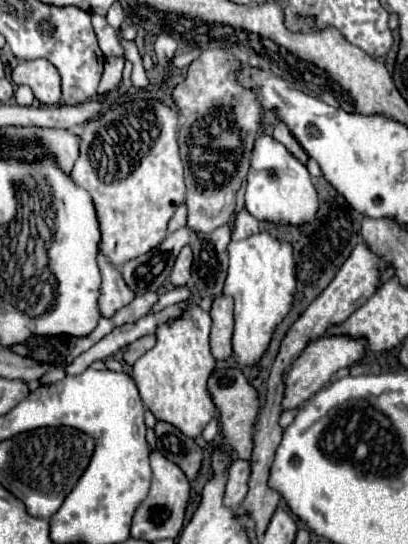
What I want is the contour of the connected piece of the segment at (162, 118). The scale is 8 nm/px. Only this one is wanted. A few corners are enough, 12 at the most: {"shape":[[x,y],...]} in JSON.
{"shape":[[125,102],[83,126],[71,178],[113,266],[185,200],[177,114]]}

